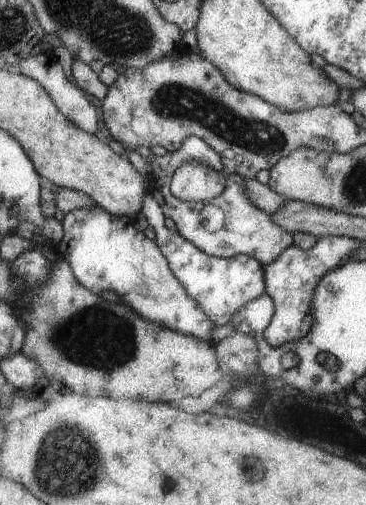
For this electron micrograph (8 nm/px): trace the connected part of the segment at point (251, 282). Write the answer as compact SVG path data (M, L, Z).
M147 191L143 197L141 212L147 225L155 231L154 241L167 258L172 273L179 278L183 288L190 297L204 310L216 326L224 325L235 315L235 311L245 303L265 293L266 282L263 278L263 266L256 258L244 254L236 254L227 258L209 256L199 250L191 241L184 239L178 232L168 230L164 226L164 216L160 206Z

